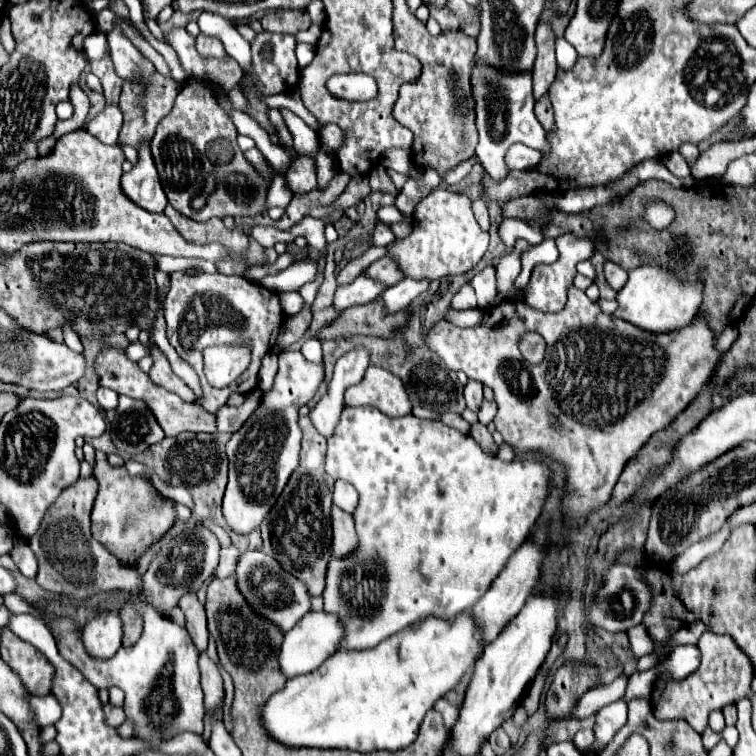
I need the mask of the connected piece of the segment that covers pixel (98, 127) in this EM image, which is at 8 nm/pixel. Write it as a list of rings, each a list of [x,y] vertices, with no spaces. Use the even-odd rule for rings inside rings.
[[[108,104],[102,112],[98,112],[86,128],[104,144],[116,144],[118,142],[118,132],[122,128],[122,112],[118,106]]]

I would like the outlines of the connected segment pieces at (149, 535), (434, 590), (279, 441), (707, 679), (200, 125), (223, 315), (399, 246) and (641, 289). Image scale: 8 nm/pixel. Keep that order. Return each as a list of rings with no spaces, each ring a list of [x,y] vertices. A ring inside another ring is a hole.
[[[96,452],[94,476],[100,484],[94,508],[92,508],[92,536],[108,548],[122,566],[132,566],[140,562],[142,554],[156,544],[178,520],[172,500],[162,496],[148,480],[140,476],[130,476],[124,466],[110,466],[104,452]]]
[[[362,406],[362,408],[346,408],[342,412],[340,424],[334,432],[334,436],[328,440],[328,454],[326,454],[326,472],[334,476],[336,480],[346,480],[350,482],[358,494],[360,494],[360,504],[354,512],[354,522],[356,522],[356,532],[360,538],[360,546],[352,556],[346,556],[342,560],[334,558],[328,564],[328,576],[326,576],[326,590],[324,590],[324,610],[326,612],[336,612],[344,618],[346,624],[346,638],[342,644],[342,650],[364,650],[378,646],[384,638],[404,630],[412,622],[424,620],[428,616],[440,616],[444,620],[456,618],[460,612],[472,608],[482,594],[488,590],[492,580],[500,574],[500,570],[506,566],[508,558],[524,544],[528,538],[534,522],[542,514],[542,508],[546,504],[546,498],[550,494],[550,468],[544,462],[538,460],[518,460],[514,458],[512,462],[502,462],[500,458],[484,452],[480,444],[468,436],[460,434],[458,430],[452,430],[450,426],[444,426],[442,422],[430,422],[430,420],[420,420],[416,416],[404,416],[404,418],[390,418],[376,410],[374,406]]]
[[[282,352],[280,368],[278,368],[276,382],[274,382],[272,390],[264,394],[258,410],[228,440],[226,454],[230,460],[230,474],[228,474],[228,486],[226,486],[224,502],[222,502],[222,512],[224,512],[226,526],[232,532],[250,534],[252,530],[256,530],[262,524],[262,520],[268,516],[272,506],[276,504],[278,496],[282,494],[290,474],[298,466],[298,452],[300,452],[300,438],[302,438],[302,432],[298,428],[298,408],[308,404],[308,400],[314,396],[314,392],[318,390],[322,380],[324,380],[324,364],[308,362],[300,352]]]
[[[704,632],[698,644],[702,652],[702,664],[696,672],[692,672],[684,680],[658,680],[652,690],[652,712],[658,720],[686,720],[698,734],[702,734],[708,726],[708,716],[712,710],[722,710],[736,700],[750,696],[750,682],[754,678],[752,662],[748,656],[732,642],[728,634]],[[660,694],[660,702],[658,702]]]
[[[186,80],[186,84],[180,88],[174,108],[168,116],[164,116],[156,128],[156,134],[152,138],[152,156],[160,174],[162,188],[168,196],[168,202],[184,216],[208,222],[210,218],[238,218],[238,216],[258,216],[268,210],[266,194],[270,182],[256,172],[256,168],[244,158],[242,150],[236,144],[236,126],[228,118],[228,114],[220,108],[218,100],[214,98],[214,86],[210,82],[202,80]]]
[[[172,272],[170,276],[170,292],[166,296],[166,308],[164,308],[166,324],[168,324],[168,340],[176,348],[182,360],[186,360],[196,374],[200,376],[204,396],[196,398],[196,404],[206,408],[208,412],[216,412],[222,404],[226,404],[228,396],[238,392],[242,380],[244,380],[244,394],[250,394],[258,384],[258,368],[262,356],[274,346],[282,322],[286,318],[278,294],[244,280],[242,276],[224,276],[224,274],[198,274],[198,276],[186,276],[184,272]],[[244,338],[256,338],[256,354],[252,354],[250,366],[246,372],[232,382],[226,388],[214,388],[206,382],[202,372],[202,350],[206,346],[240,346]]]
[[[438,186],[416,206],[410,236],[404,240],[396,240],[388,256],[398,262],[406,276],[436,280],[474,270],[486,250],[488,232],[482,232],[482,228],[478,226],[472,212],[472,200],[466,194],[450,192]]]
[[[640,266],[628,272],[626,286],[616,294],[620,306],[614,314],[648,332],[678,330],[682,326],[688,326],[688,322],[698,312],[698,306],[702,304],[702,290],[704,290],[702,280],[688,282],[676,278],[674,272],[664,270],[660,266]]]

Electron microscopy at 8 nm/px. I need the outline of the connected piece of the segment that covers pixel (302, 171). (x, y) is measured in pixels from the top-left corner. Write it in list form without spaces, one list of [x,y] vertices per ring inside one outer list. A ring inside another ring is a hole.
[[[308,158],[306,162],[292,162],[286,172],[286,182],[294,194],[304,194],[316,188],[316,162]]]

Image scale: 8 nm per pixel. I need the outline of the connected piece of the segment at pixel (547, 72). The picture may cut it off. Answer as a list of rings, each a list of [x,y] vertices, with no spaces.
[[[544,22],[538,24],[534,40],[536,40],[536,62],[532,70],[532,82],[534,82],[534,98],[540,100],[548,92],[552,80],[556,78],[556,68],[558,68],[556,56],[554,56],[556,36],[550,24],[544,24]]]

